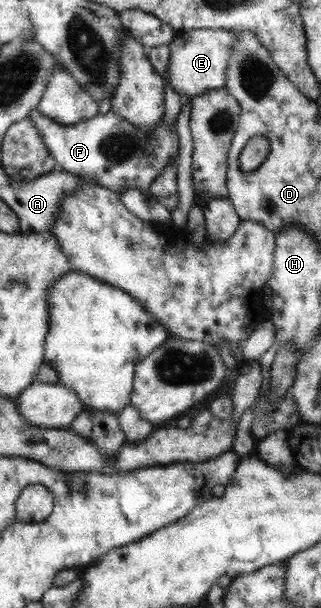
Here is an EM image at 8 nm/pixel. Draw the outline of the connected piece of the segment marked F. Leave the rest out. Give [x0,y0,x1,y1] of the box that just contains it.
[27,108,179,194]

